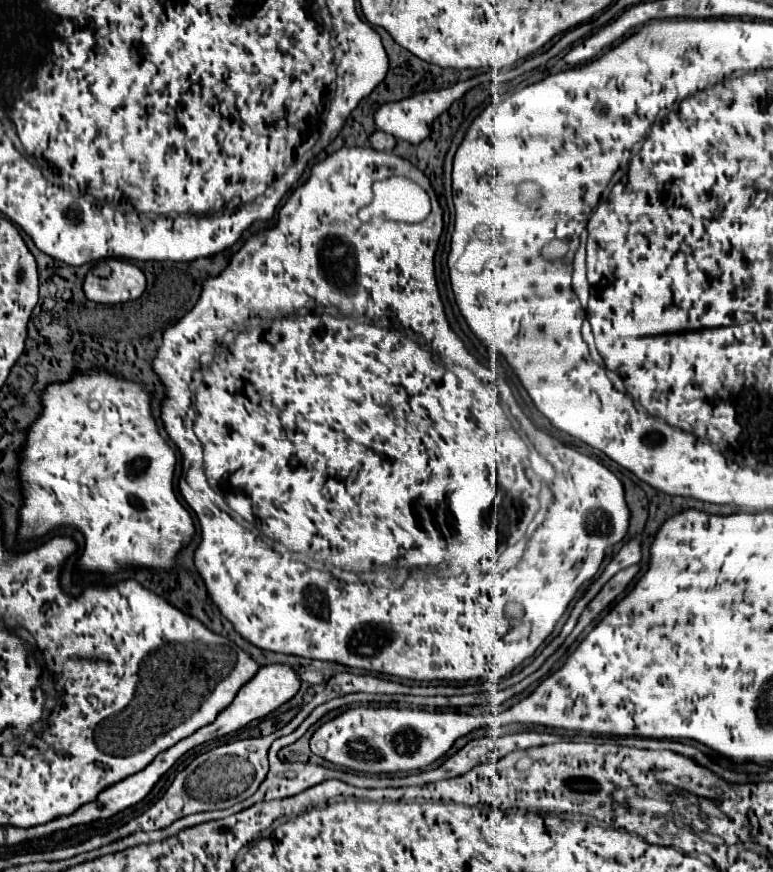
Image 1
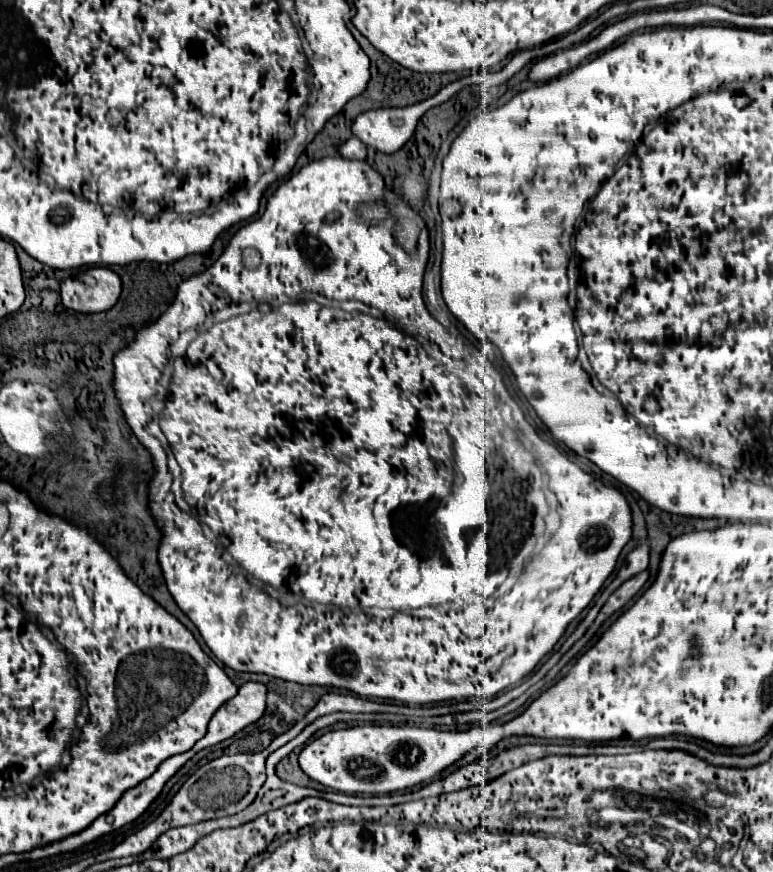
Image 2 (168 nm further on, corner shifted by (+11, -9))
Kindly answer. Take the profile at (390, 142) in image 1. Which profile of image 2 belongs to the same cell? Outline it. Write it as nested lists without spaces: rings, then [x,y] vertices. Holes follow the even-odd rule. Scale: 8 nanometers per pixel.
[[[352,136],[350,140],[346,140],[342,146],[340,146],[340,154],[344,158],[350,158],[350,160],[366,160],[366,154],[368,154],[368,148],[364,142],[360,142],[356,136]]]

